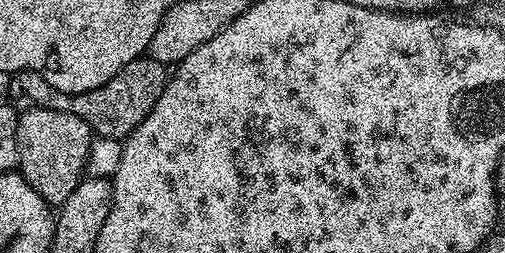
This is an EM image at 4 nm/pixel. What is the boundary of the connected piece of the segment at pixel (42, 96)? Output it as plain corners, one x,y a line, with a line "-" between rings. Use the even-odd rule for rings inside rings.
144,55
129,63
117,76
109,79
109,83
88,93
69,94
57,91
49,83
45,83
43,77
37,75
37,71
18,74
17,81
20,91
31,100
28,102
34,108
69,110
73,115
85,119
85,123
89,123
98,136
126,139
146,119
149,111
153,111
161,91
167,86
168,76
168,66
153,60
149,55

